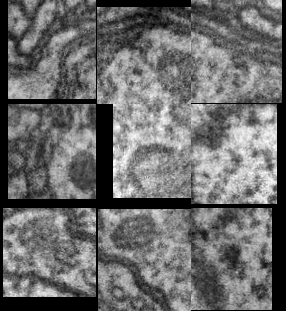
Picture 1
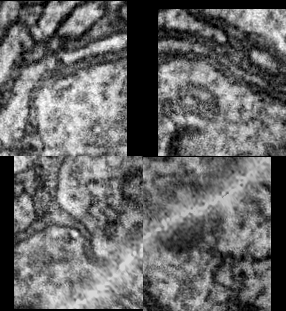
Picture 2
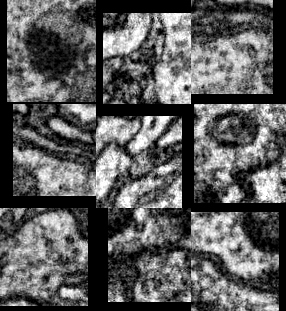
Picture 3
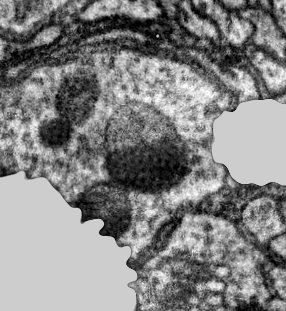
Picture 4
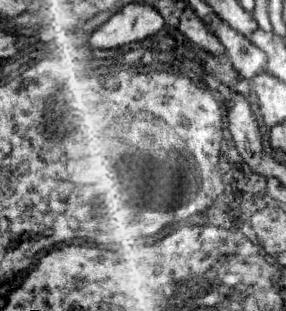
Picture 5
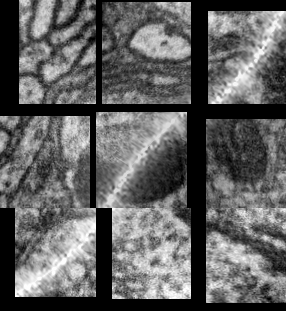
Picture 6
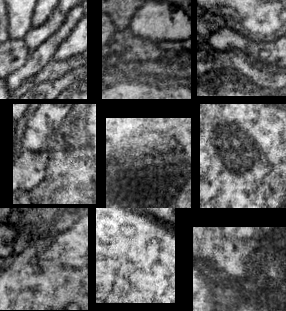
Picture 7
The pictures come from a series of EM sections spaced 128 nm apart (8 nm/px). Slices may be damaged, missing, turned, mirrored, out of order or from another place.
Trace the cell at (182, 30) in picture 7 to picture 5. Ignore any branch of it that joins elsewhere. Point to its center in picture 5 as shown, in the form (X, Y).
(134, 22)

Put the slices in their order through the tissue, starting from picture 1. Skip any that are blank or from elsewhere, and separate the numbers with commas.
1, 2, 3, 4, 5, 6, 7

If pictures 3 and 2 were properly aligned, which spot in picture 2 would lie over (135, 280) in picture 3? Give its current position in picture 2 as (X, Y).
(205, 302)

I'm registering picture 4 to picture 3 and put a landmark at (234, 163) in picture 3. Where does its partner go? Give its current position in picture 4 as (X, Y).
(55, 170)

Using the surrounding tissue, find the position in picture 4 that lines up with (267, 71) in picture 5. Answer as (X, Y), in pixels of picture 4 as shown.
(260, 52)

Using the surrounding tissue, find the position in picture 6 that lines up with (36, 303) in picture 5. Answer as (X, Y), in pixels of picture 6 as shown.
(282, 296)

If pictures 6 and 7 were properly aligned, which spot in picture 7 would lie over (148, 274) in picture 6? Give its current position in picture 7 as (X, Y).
(122, 290)

